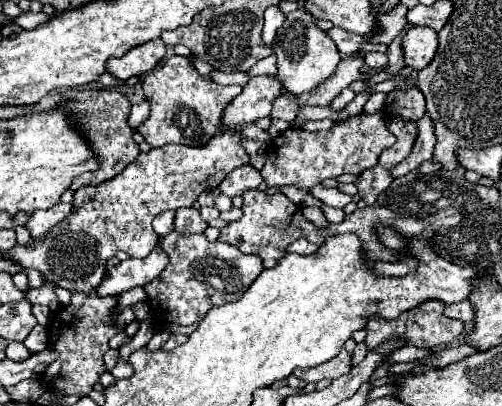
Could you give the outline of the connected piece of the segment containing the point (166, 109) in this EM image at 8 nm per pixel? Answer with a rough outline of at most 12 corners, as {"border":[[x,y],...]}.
{"border":[[189,56],[143,78],[155,146],[203,146],[241,86],[203,80]]}

